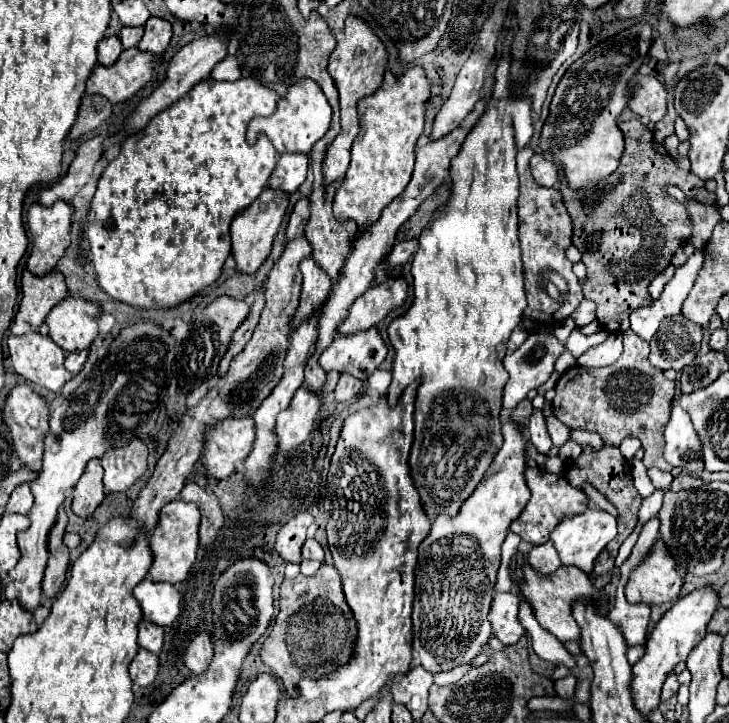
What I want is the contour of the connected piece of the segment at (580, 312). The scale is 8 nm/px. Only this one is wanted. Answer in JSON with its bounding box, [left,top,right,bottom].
[570,299,596,329]

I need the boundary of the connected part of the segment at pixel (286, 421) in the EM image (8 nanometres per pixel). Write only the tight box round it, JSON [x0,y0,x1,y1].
[276,373,338,453]

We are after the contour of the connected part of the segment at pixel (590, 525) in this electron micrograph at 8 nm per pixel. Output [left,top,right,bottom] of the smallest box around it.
[550,507,616,573]

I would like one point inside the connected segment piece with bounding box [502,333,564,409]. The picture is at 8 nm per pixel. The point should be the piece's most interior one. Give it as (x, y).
(532, 363)

